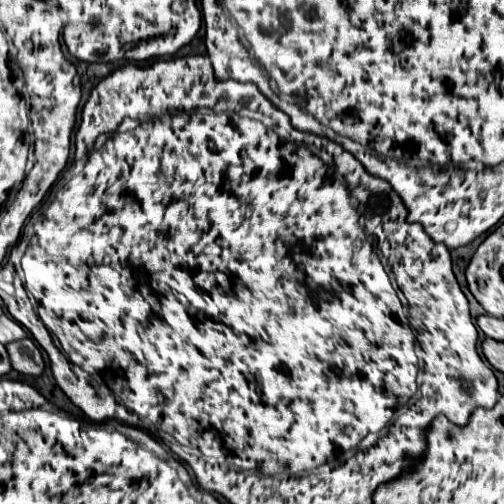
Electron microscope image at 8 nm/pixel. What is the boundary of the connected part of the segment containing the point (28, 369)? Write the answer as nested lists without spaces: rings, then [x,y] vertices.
[[[23,339],[23,341],[13,341],[7,345],[9,357],[11,357],[11,365],[15,371],[23,373],[23,375],[41,375],[43,373],[43,357],[39,347],[31,341],[31,339]]]

